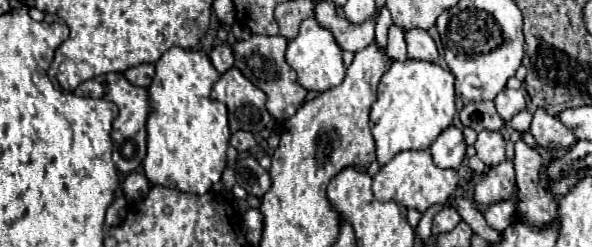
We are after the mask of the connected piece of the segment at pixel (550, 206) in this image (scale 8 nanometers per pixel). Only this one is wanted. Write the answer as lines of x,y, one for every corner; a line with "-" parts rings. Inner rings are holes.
518,140
514,144
516,156
516,182
518,182
518,216
534,226
552,222
558,216
556,200
546,186
540,184
540,166
544,166
542,156
530,148
526,142

